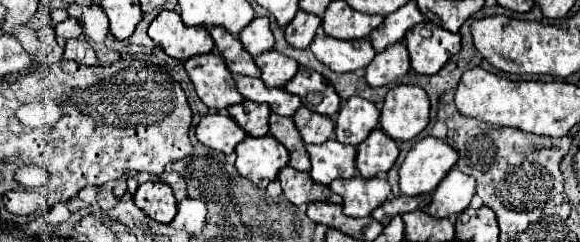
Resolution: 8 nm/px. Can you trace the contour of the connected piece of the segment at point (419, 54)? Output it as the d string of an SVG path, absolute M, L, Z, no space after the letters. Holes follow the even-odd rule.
M422 22L406 34L406 44L410 52L412 70L418 74L432 76L450 60L450 56L460 52L460 34L446 32L446 28ZM426 26L432 30L432 36L428 38L420 34L420 30Z

